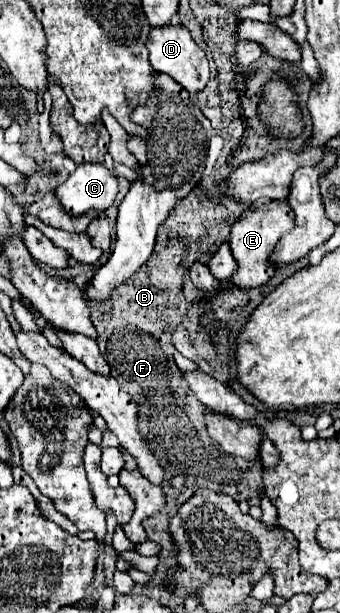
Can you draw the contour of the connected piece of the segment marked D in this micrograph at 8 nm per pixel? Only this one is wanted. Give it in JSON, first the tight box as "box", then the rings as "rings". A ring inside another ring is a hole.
{"box":[146,25,210,95],"rings":[[[168,25],[168,27],[160,27],[160,29],[152,27],[148,35],[150,35],[150,39],[148,39],[146,47],[150,51],[150,63],[152,63],[154,71],[170,75],[190,95],[196,95],[198,91],[202,91],[206,87],[208,77],[210,77],[206,53],[196,45],[196,41],[192,39],[190,31],[184,25]]]}

